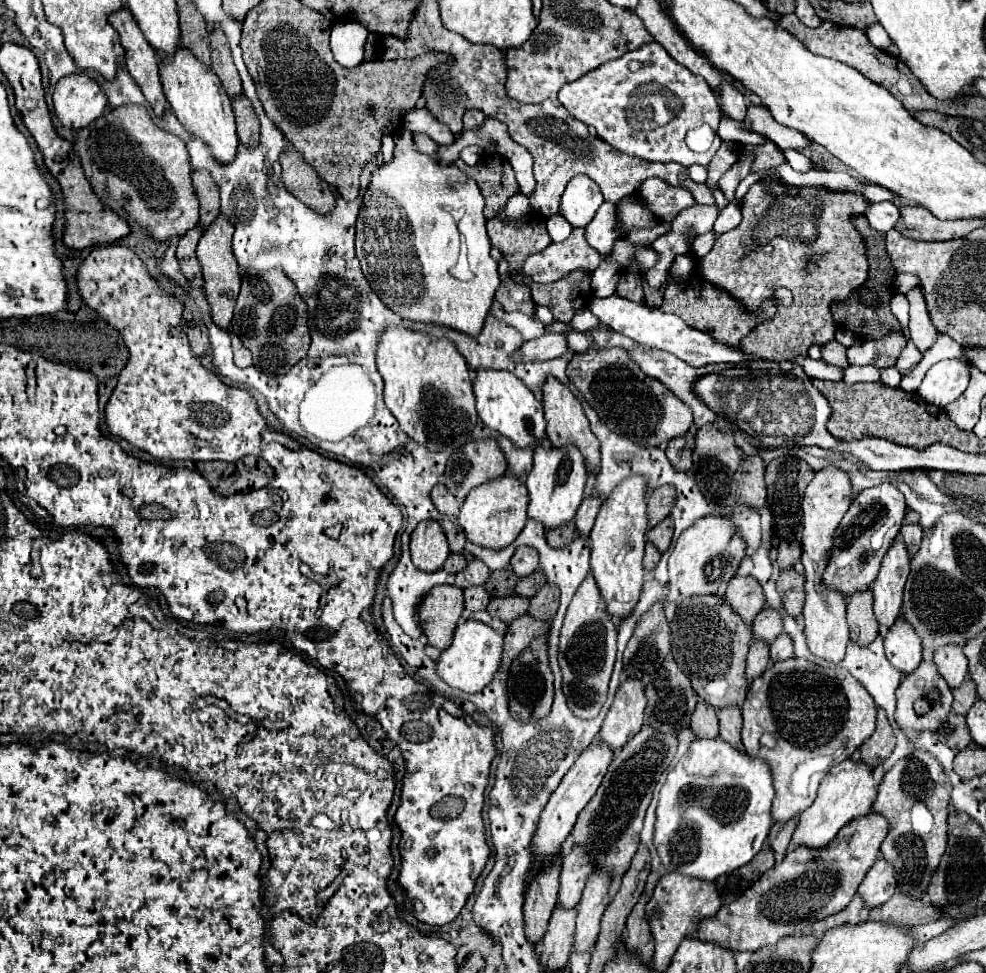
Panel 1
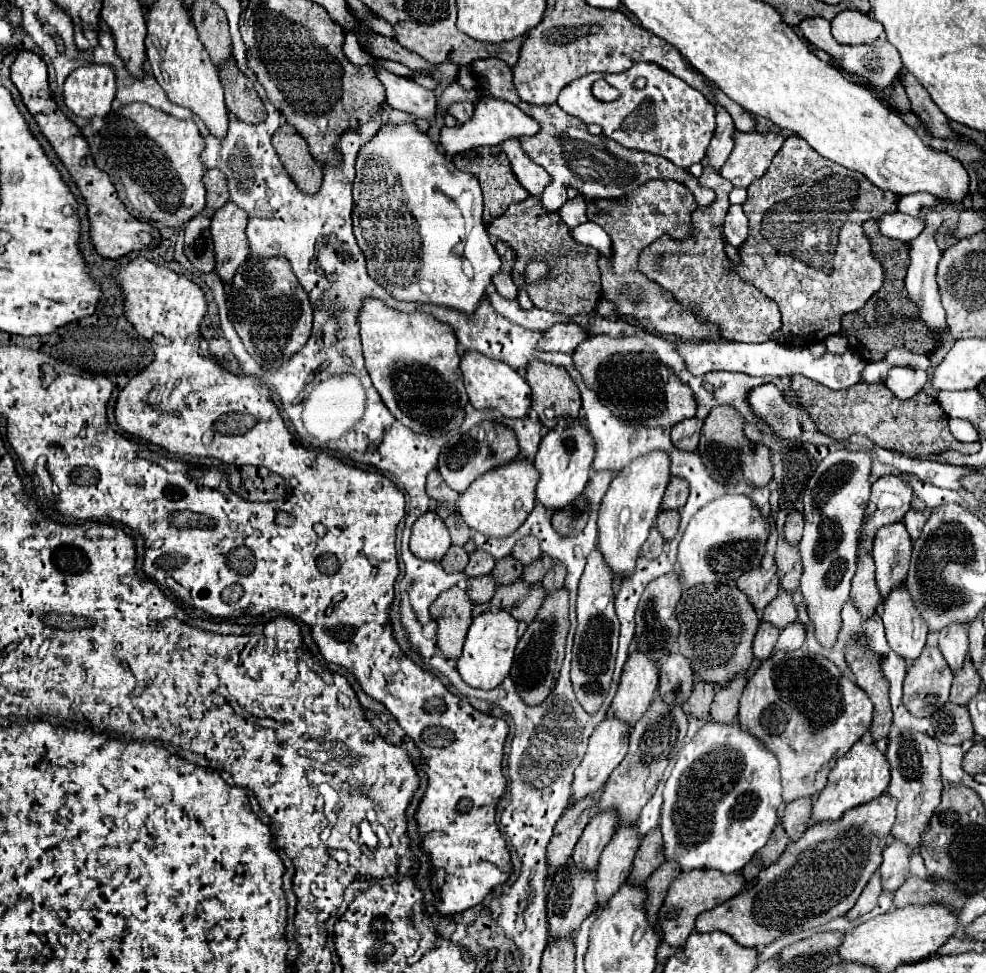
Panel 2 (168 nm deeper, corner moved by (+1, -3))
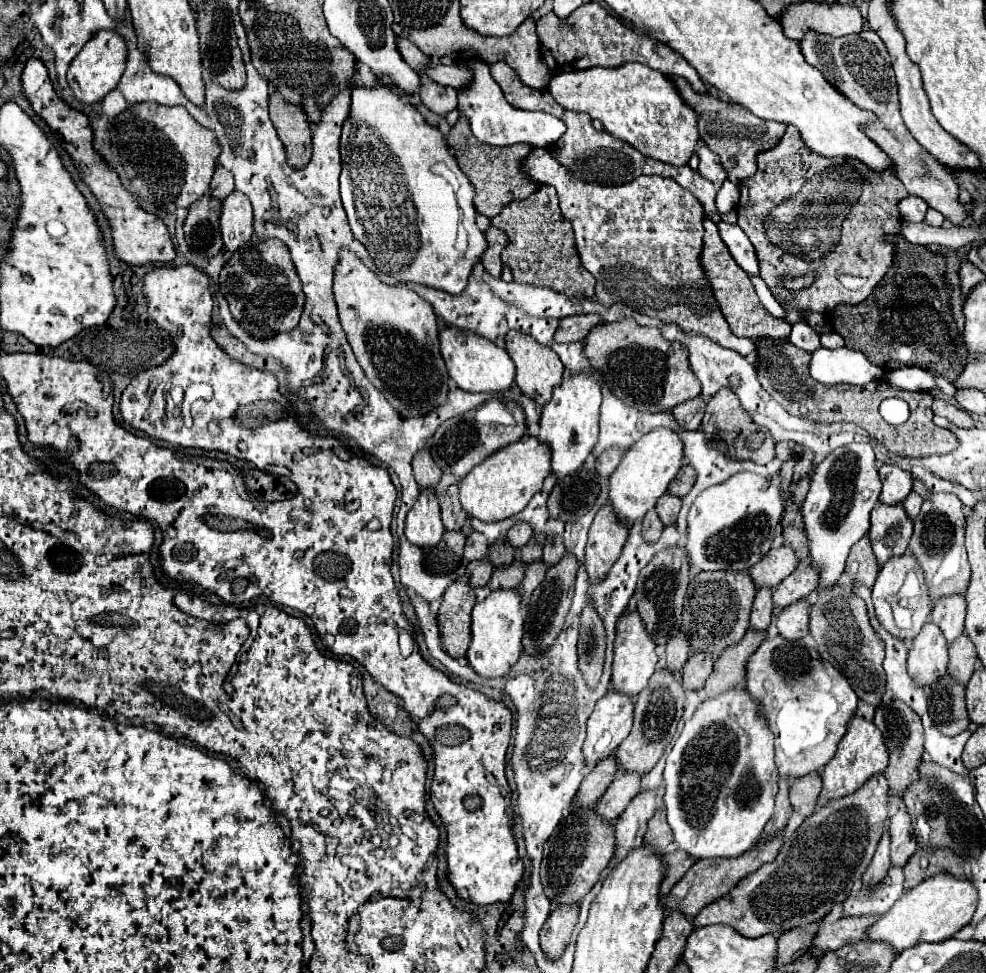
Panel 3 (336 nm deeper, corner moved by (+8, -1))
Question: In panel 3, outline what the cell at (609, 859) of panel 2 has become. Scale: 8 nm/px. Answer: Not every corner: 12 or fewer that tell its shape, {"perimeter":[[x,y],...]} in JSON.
{"perimeter":[[655,791],[633,797],[615,823],[613,863],[643,843]]}

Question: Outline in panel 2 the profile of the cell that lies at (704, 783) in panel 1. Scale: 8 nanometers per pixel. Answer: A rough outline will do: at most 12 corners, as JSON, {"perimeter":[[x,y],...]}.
{"perimeter":[[708,719],[664,787],[664,855],[740,871],[782,805],[780,763]]}

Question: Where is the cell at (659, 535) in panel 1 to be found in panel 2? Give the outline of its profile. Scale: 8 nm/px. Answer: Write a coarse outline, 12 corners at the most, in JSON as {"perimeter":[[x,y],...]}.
{"perimeter":[[664,509],[656,521],[666,541],[674,539],[680,513]]}

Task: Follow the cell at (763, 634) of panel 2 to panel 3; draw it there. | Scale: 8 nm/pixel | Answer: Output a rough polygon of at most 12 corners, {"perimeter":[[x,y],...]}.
{"perimeter":[[759,589],[751,629],[767,631],[773,621],[771,589]]}

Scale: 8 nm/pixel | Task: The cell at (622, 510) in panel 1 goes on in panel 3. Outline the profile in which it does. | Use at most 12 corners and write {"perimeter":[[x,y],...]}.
{"perimeter":[[643,435],[609,479],[609,505],[633,527],[677,475],[683,443]]}

